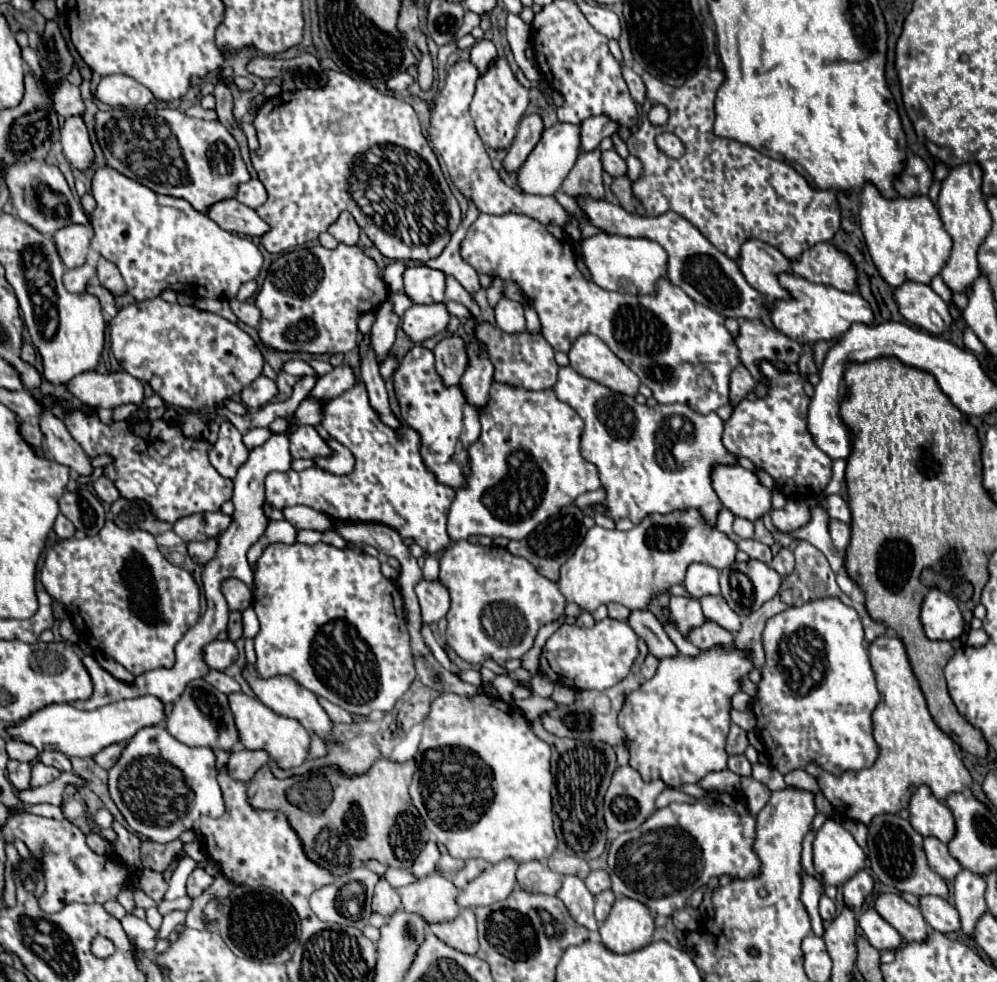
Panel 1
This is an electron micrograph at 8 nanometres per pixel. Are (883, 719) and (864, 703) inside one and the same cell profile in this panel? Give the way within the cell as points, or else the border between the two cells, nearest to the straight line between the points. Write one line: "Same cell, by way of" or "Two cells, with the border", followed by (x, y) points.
Two cells, with the border (860, 769), (872, 767), (880, 754), (879, 745), (873, 736), (872, 715), (878, 703), (881, 702), (881, 697), (867, 649)

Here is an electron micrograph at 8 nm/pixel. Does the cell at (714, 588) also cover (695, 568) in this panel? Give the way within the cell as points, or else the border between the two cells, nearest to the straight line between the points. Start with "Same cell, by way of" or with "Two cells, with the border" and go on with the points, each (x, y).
Same cell, by way of (710, 578)

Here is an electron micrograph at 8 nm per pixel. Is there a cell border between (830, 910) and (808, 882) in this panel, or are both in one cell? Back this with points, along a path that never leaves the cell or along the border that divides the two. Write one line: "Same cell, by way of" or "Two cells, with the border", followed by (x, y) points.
Two cells, with the border (823, 894), (820, 897), (818, 909), (820, 912), (820, 917), (823, 919), (825, 925)

